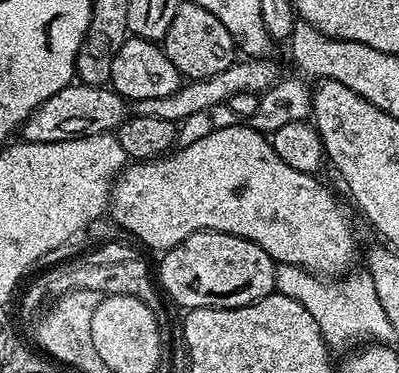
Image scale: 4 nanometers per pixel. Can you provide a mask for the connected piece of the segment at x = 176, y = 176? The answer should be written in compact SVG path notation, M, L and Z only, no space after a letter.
M245 123L207 131L182 149L179 147L157 160L131 163L119 172L112 193L112 216L114 212L115 222L124 231L159 250L174 248L193 232L232 234L258 244L278 264L295 264L323 278L341 278L355 267L358 244L354 241L350 216L318 181L317 175L292 170L272 150L265 135Z

